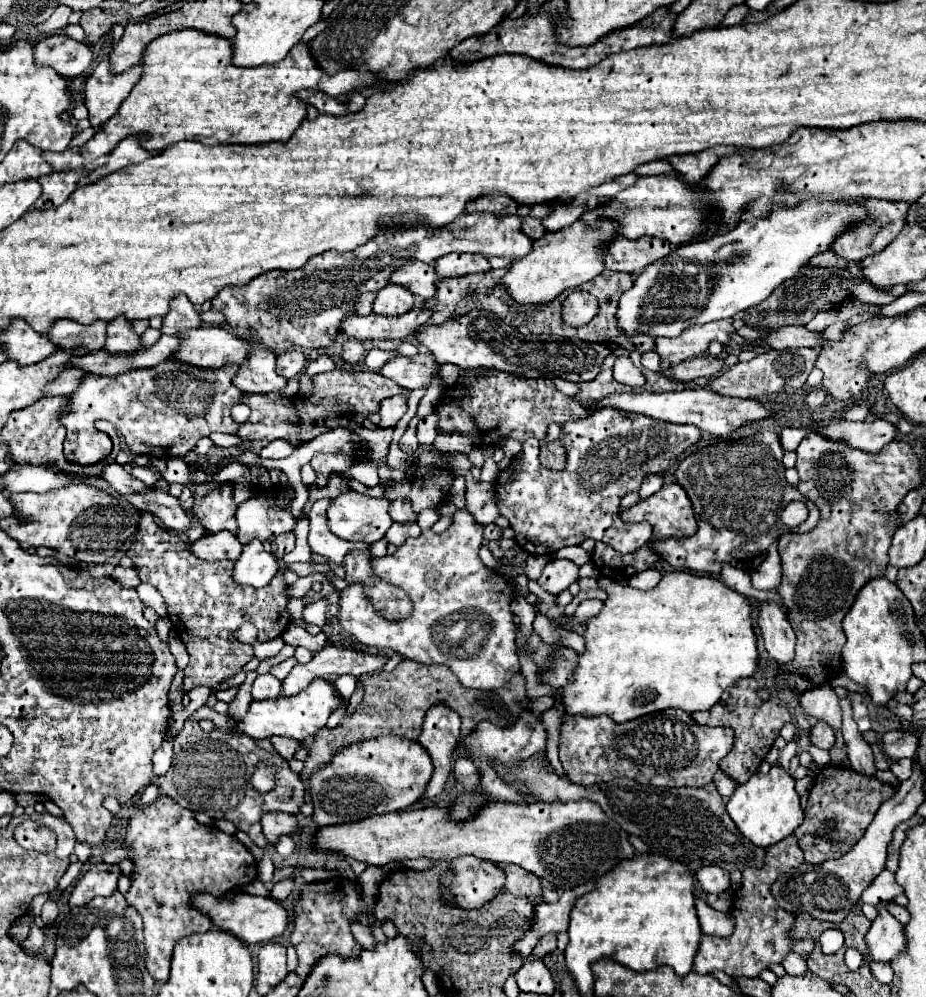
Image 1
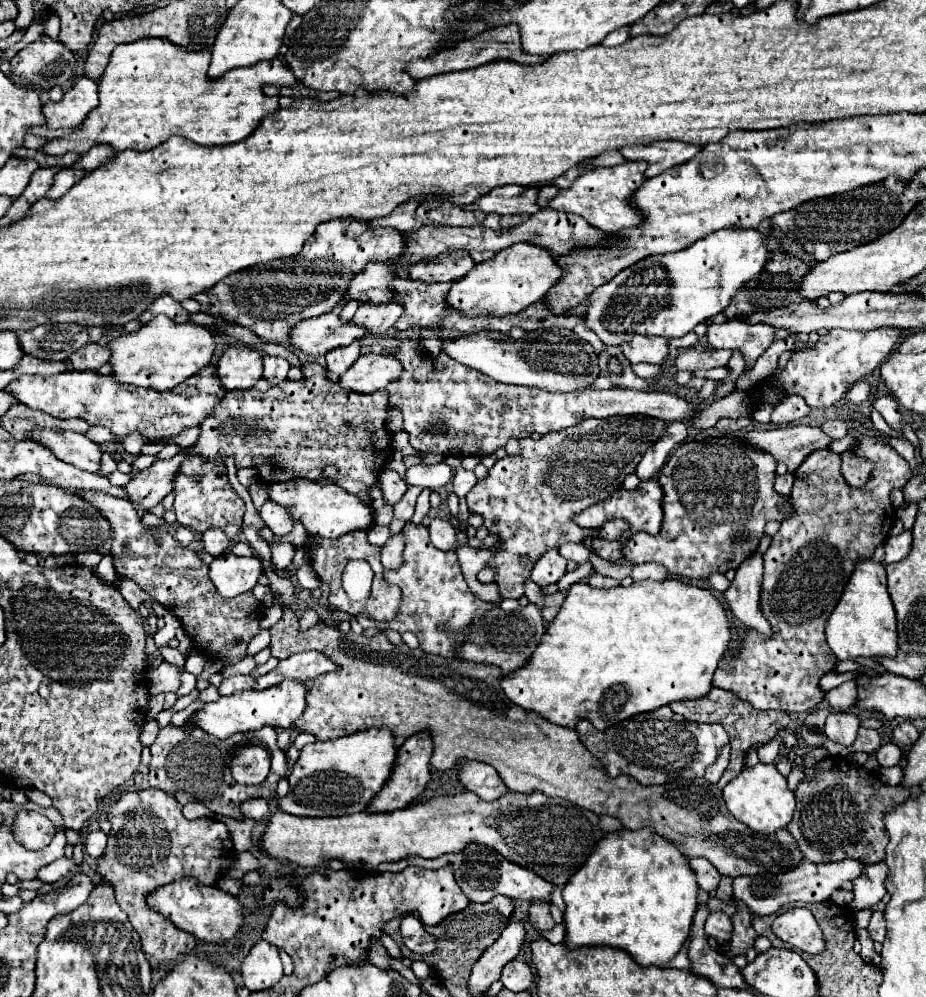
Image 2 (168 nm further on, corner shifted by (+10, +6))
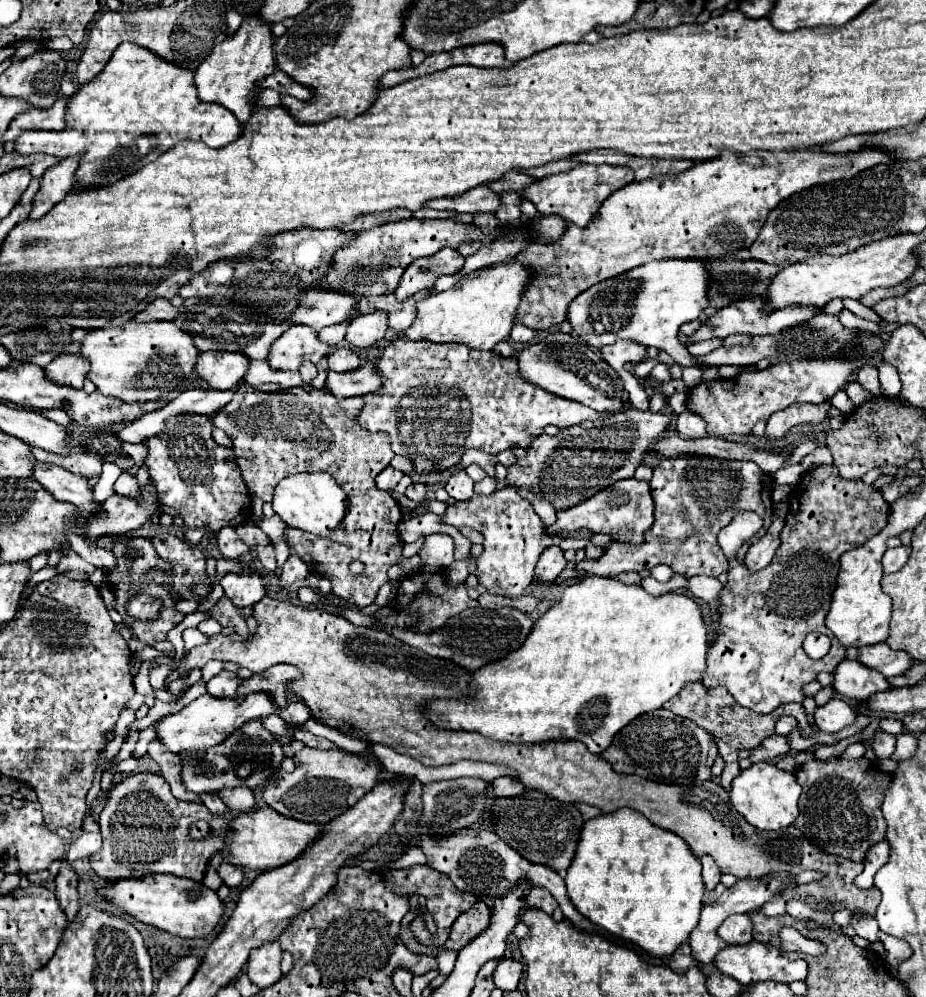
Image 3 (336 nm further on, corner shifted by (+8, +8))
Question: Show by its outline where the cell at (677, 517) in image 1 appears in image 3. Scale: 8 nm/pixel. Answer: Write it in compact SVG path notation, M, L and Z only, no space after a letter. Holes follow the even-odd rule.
M628 478L628 480L620 480L604 490L600 490L600 494L580 502L574 508L562 510L558 512L558 520L556 524L552 524L548 528L548 534L558 534L562 530L578 530L578 528L590 528L592 532L602 532L608 534L612 540L616 540L616 536L620 538L620 542L628 542L628 528L642 528L644 524L644 532L650 530L652 526L652 512L654 512L654 500L650 494L650 486L648 482L638 482L636 478Z

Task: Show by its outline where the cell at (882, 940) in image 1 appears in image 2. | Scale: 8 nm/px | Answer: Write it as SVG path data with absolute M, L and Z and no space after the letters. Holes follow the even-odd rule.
M886 862L864 866L864 872L856 880L852 880L852 892L854 892L852 906L866 908L866 906L878 904L880 898L886 894L886 888L884 888L886 874L888 874Z

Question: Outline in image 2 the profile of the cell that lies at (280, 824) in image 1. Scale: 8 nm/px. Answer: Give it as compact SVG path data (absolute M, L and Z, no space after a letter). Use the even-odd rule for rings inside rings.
M250 798L244 804L240 804L240 812L242 812L244 818L266 820L270 816L270 806L264 798Z

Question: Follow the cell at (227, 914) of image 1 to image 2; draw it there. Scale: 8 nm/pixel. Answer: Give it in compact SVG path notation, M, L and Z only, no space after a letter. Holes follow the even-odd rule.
M194 878L176 880L172 884L164 884L156 890L152 890L146 896L146 904L154 912L168 918L176 928L192 934L194 938L198 938L202 942L210 942L210 944L218 944L220 940L234 938L236 932L240 932L242 920L244 920L244 910L240 906L238 898L222 892L216 886L204 886Z

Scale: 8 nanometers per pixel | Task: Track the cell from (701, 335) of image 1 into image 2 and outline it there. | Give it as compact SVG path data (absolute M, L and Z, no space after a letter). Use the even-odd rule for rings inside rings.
M634 336L630 342L624 342L622 354L632 362L648 362L660 364L668 354L668 340L664 338L650 338L650 336Z

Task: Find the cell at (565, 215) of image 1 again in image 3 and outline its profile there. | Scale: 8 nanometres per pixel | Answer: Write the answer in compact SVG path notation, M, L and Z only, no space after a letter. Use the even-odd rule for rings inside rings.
M478 186L460 196L430 200L426 206L436 210L454 210L460 214L462 212L472 212L472 214L492 212L494 214L494 210L498 210L498 202L500 202L500 196L496 192L492 192L488 186Z

